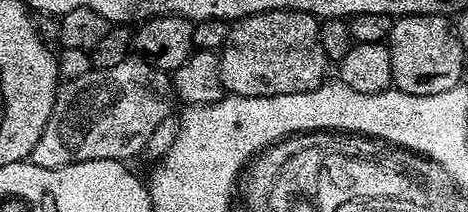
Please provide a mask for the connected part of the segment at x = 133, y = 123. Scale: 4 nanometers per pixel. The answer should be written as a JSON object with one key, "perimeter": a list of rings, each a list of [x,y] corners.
{"perimeter":[[[123,58],[119,64],[104,71],[96,84],[83,88],[76,94],[75,100],[52,112],[51,121],[45,126],[35,149],[31,151],[30,163],[42,168],[62,168],[69,164],[80,164],[90,160],[130,161],[130,156],[142,153],[150,142],[150,136],[162,120],[172,115],[173,80],[166,72],[156,68],[146,59],[129,60]]]}

